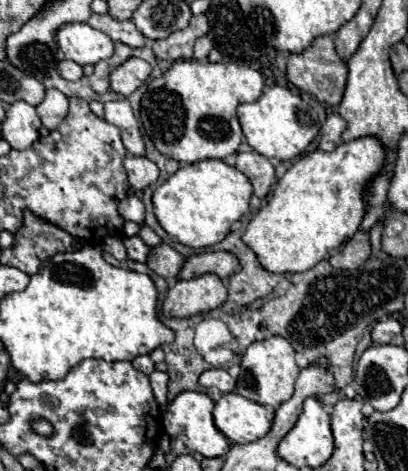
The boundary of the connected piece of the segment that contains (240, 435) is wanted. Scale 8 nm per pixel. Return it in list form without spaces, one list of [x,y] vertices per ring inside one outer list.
[[[224,393],[214,407],[218,431],[234,443],[250,443],[264,437],[274,419],[274,409],[248,401],[238,393]]]

